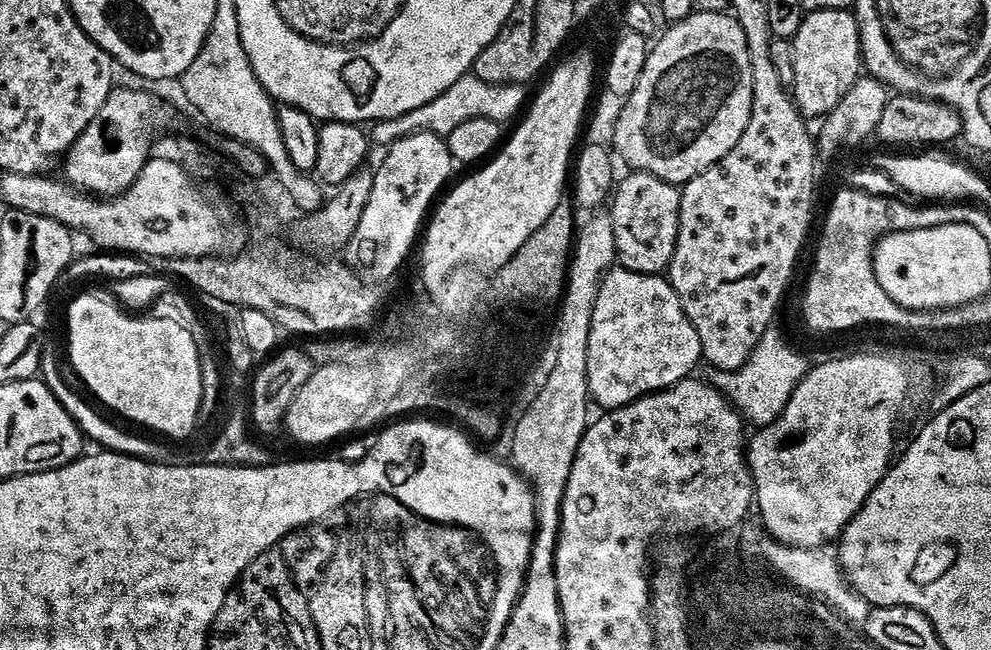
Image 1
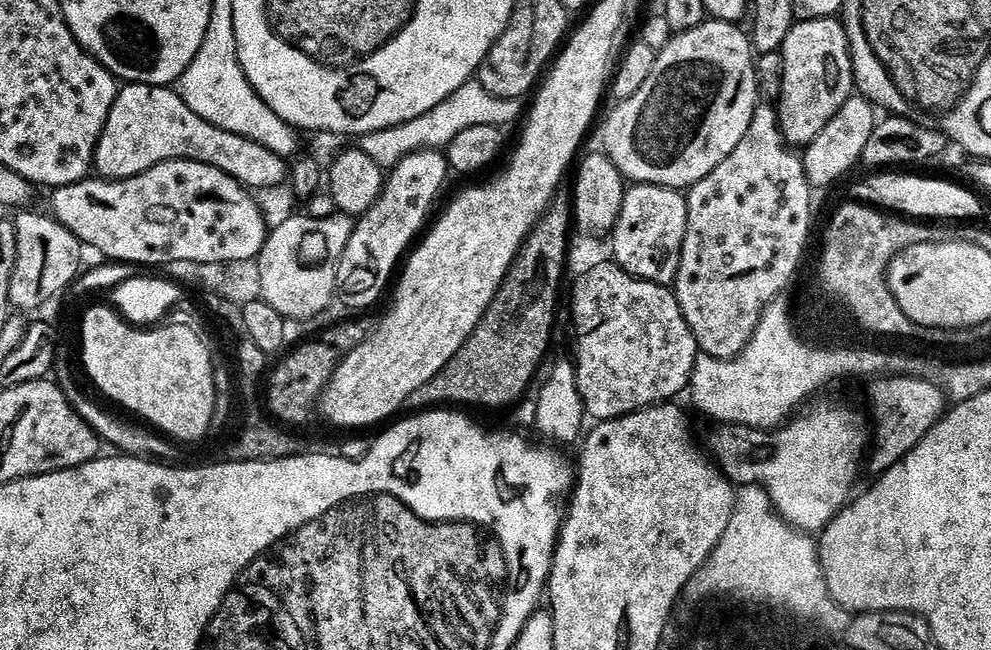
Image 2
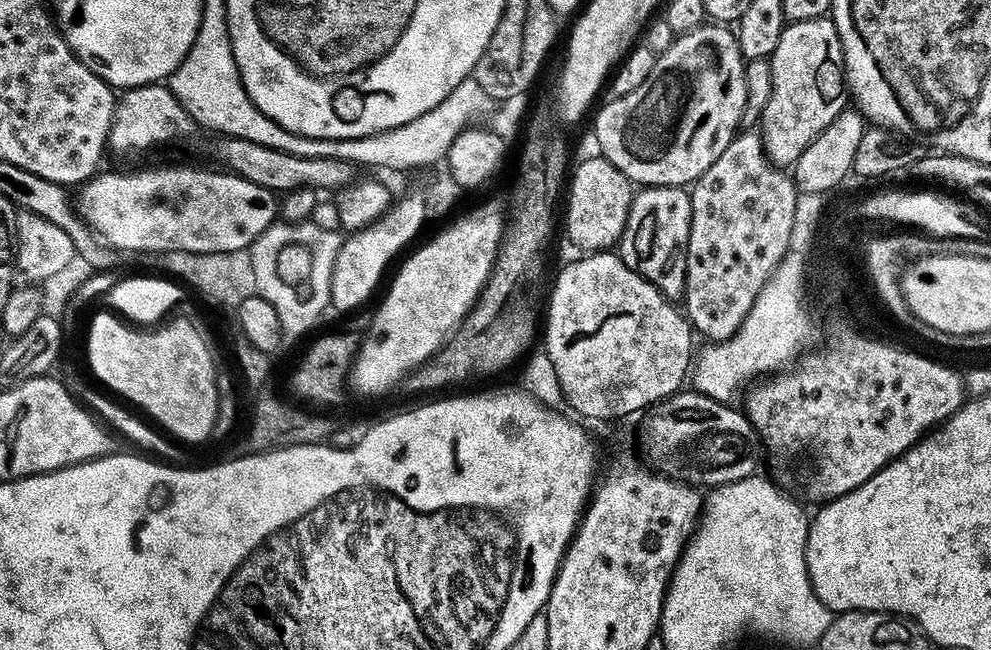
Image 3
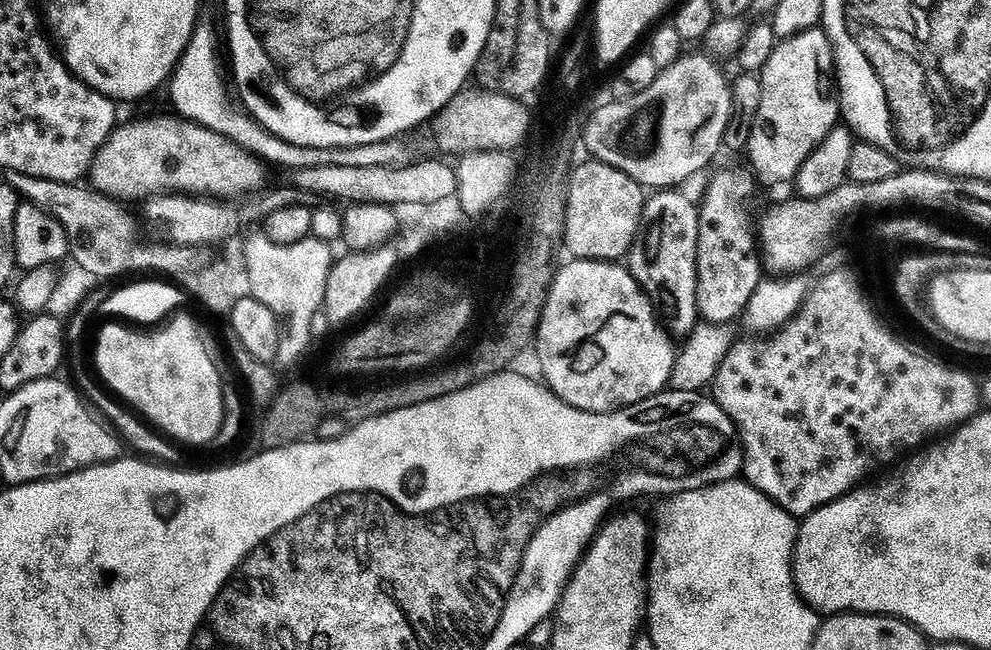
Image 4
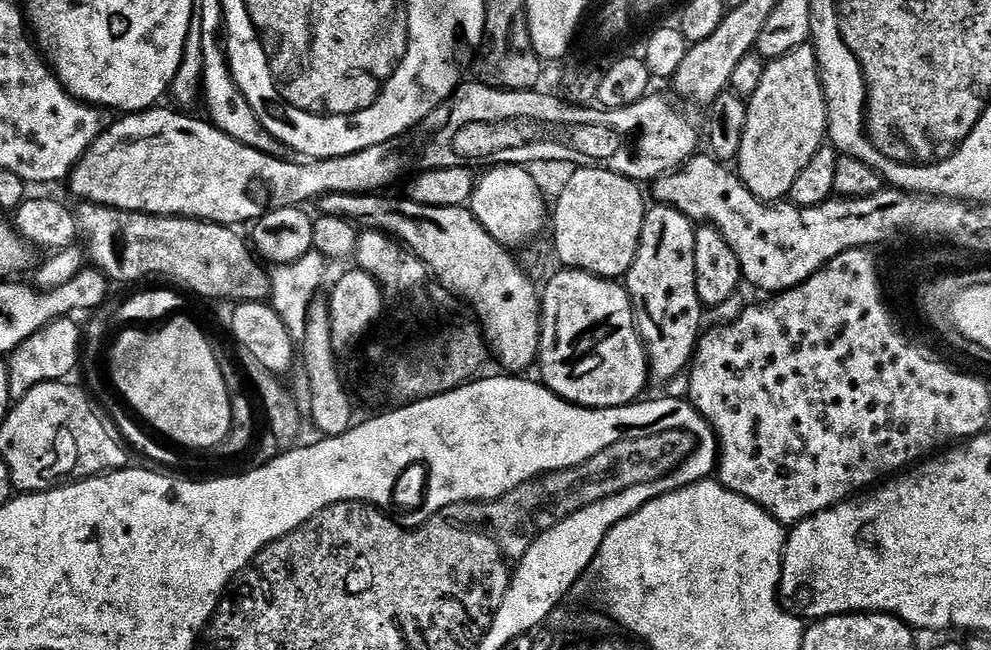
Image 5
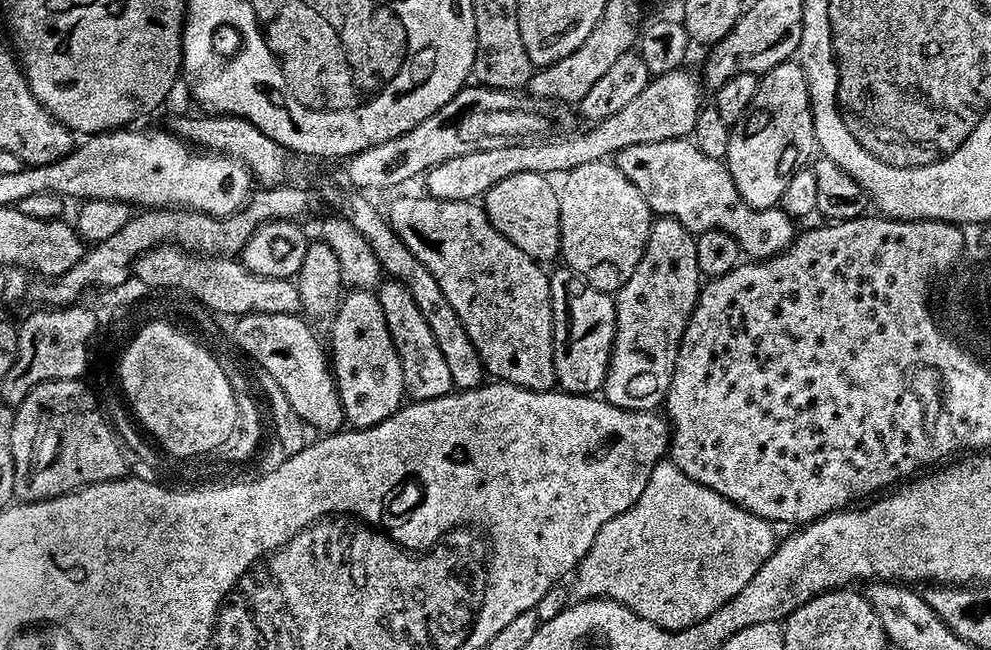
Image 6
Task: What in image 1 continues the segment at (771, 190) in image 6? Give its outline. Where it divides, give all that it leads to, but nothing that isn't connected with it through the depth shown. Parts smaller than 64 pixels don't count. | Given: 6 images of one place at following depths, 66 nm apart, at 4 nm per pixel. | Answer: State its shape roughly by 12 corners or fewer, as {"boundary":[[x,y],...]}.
{"boundary":[[810,12],[791,39],[794,99],[823,118],[862,76],[860,27]]}

